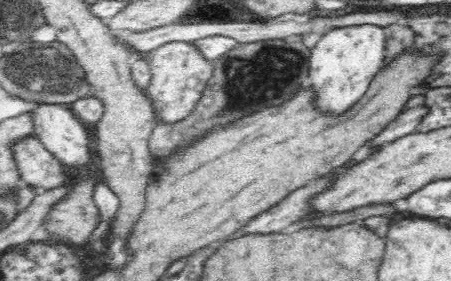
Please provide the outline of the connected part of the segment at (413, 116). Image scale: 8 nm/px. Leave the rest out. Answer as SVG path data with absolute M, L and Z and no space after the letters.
M425 106L403 112L403 115L398 115L383 131L379 131L378 135L375 135L375 138L369 141L367 144L368 147L378 150L386 143L391 143L404 135L415 132L419 121L421 121L423 117L425 117Z

